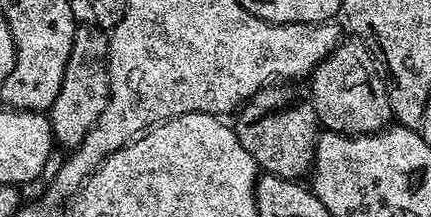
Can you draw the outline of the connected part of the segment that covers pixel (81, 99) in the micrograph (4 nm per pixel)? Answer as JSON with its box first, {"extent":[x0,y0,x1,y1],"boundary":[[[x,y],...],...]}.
{"extent":[48,24,110,147],"boundary":[[[93,24],[79,25],[74,32],[72,52],[64,68],[64,84],[60,84],[60,96],[51,104],[48,117],[54,141],[60,147],[79,146],[104,112],[110,99],[110,39],[107,31]]]}

